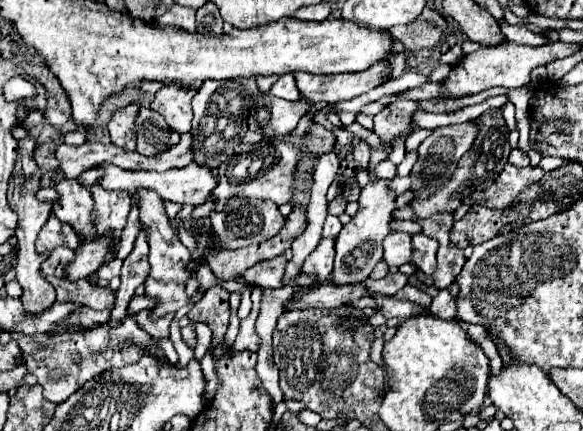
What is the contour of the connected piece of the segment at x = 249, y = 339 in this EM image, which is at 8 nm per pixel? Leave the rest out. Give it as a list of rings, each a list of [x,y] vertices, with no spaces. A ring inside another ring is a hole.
[[[253,287],[251,289],[252,309],[248,318],[242,319],[240,322],[240,332],[232,344],[232,352],[238,352],[238,350],[252,350],[252,352],[258,352],[258,346],[260,346],[260,338],[256,332],[255,323],[260,311],[261,298],[263,290],[259,287]]]

